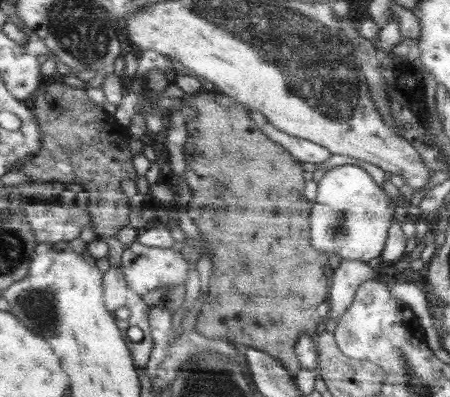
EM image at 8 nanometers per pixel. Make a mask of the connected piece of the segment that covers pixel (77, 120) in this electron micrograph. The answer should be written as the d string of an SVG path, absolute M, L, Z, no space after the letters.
M54 83L43 86L31 101L35 116L42 129L41 149L36 155L26 158L21 165L20 173L30 178L31 183L61 182L78 184L90 194L90 204L108 202L111 204L129 205L129 197L121 191L124 179L136 180L136 171L132 167L132 153L128 149L128 127L120 125L104 111L92 103L84 89L72 88L65 83Z

